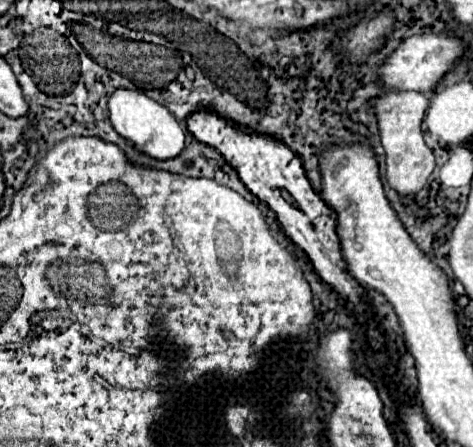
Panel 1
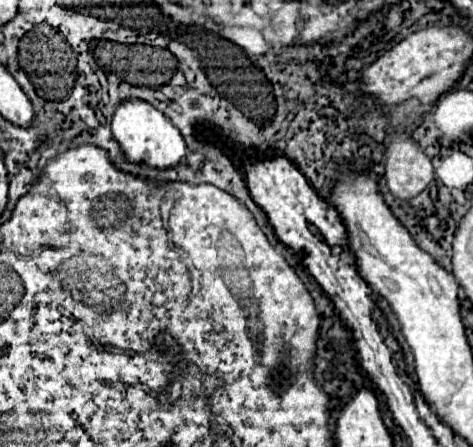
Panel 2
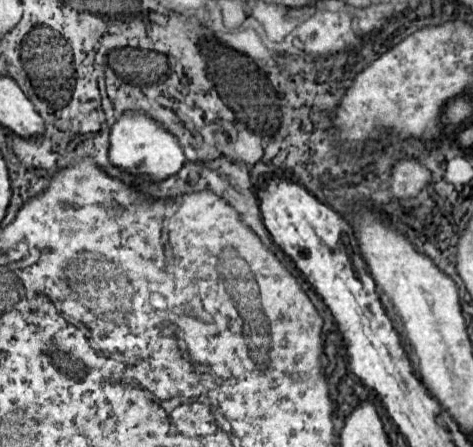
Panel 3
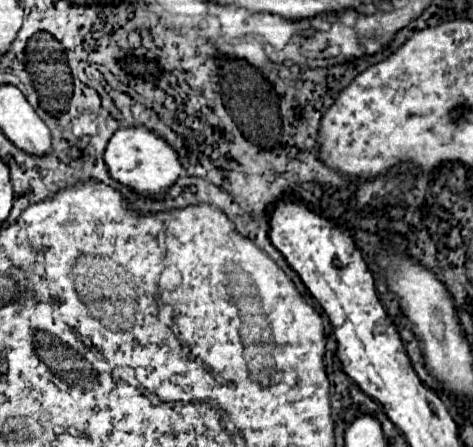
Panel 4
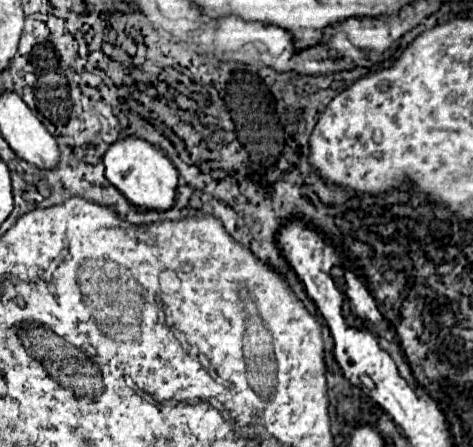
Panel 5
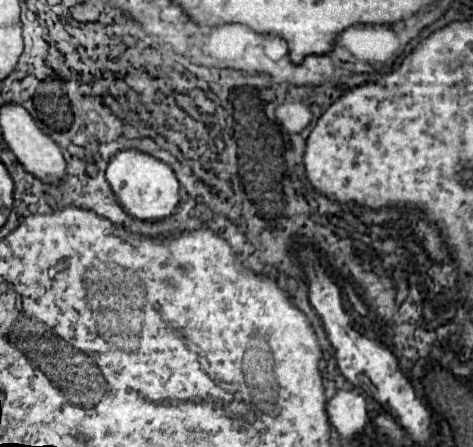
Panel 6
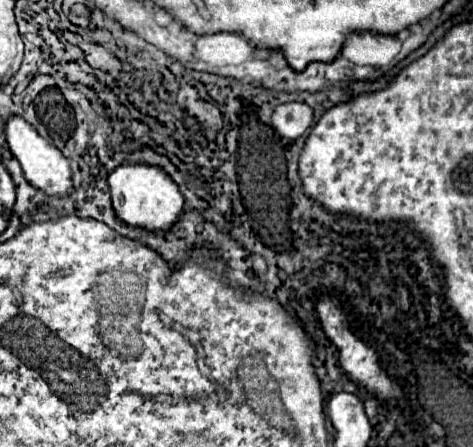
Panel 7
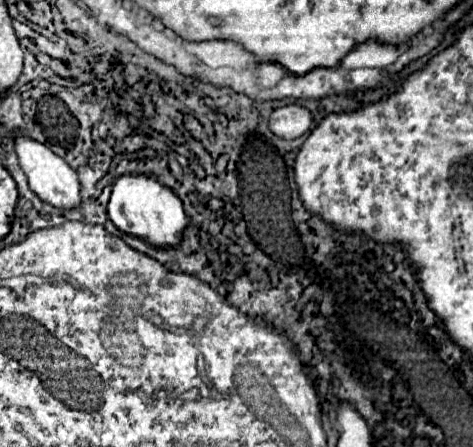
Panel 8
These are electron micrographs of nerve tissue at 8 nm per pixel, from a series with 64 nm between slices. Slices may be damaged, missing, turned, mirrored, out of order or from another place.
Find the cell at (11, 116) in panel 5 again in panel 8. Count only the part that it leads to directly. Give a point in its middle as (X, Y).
(51, 177)

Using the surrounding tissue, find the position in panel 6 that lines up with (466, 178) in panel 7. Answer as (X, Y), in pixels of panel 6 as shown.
(466, 178)

